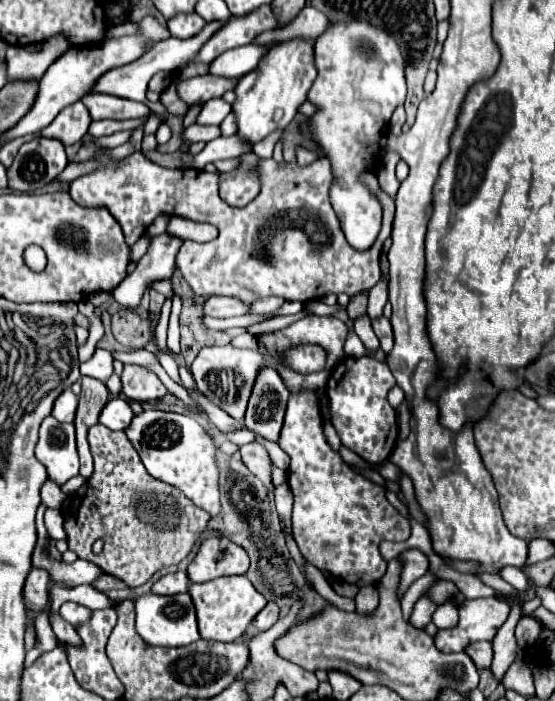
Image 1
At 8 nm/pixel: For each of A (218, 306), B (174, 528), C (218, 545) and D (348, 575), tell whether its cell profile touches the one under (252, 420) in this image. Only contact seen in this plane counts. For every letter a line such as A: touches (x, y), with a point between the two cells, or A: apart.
A: apart
B: apart
C: apart
D: touches (284, 416)

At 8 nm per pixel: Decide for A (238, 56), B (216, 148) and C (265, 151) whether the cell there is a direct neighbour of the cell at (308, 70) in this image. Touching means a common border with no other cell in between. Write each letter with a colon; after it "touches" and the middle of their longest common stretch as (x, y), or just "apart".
A: touches (257, 64)
B: touches (244, 138)
C: touches (267, 135)

